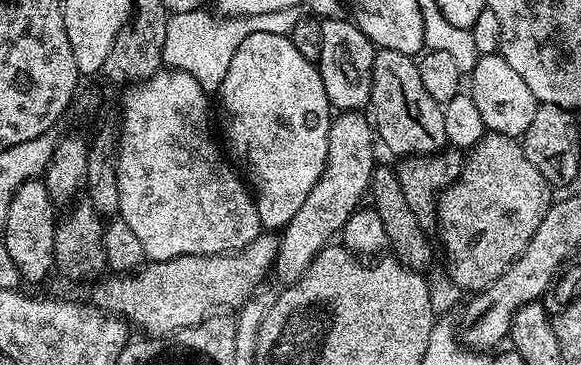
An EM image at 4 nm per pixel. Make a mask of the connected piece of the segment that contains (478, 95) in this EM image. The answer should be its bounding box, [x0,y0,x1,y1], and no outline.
[469,52,541,138]

